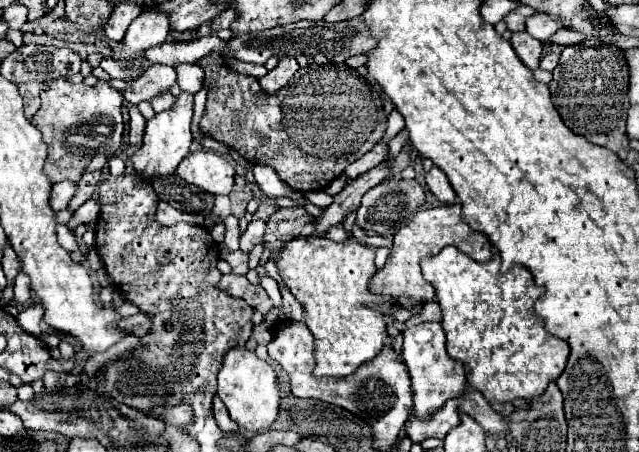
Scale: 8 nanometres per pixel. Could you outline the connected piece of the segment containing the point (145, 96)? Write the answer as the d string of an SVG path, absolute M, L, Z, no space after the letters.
M153 64L143 72L131 88L123 92L125 100L129 104L139 104L143 100L151 100L157 94L167 92L175 84L175 68L173 66L163 66L163 64Z

